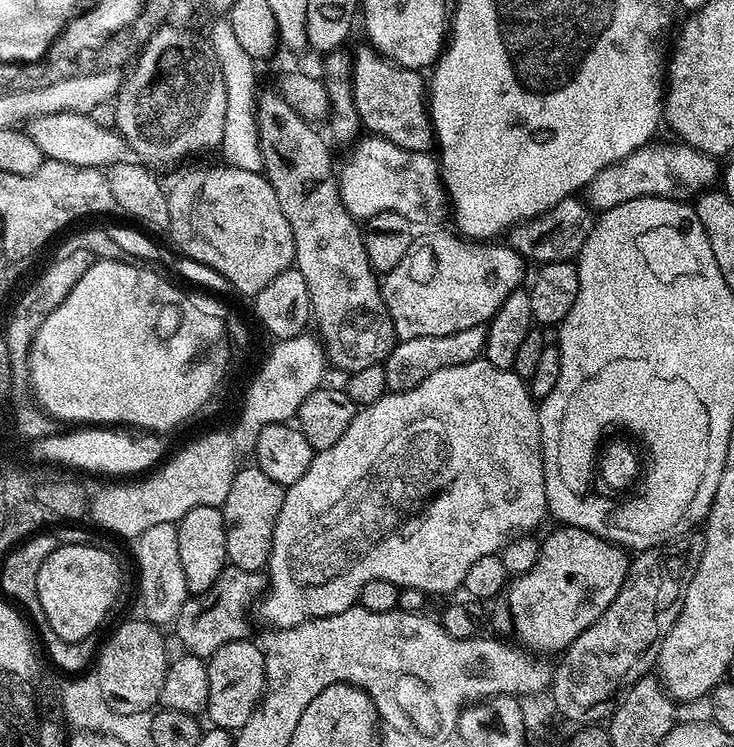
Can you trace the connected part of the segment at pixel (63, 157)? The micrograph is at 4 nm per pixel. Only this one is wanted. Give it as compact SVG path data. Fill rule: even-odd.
M59 112L35 116L27 121L26 131L30 138L37 143L38 149L49 160L70 162L79 168L107 169L109 166L119 164L129 155L130 147L119 132L98 126L91 115L83 112Z

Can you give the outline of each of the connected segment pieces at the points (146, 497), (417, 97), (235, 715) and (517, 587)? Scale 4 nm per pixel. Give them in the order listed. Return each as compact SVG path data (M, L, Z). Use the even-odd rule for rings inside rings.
M208 432L190 441L181 452L169 455L143 478L133 479L133 484L112 484L96 497L93 495L90 512L106 531L135 538L150 530L150 526L162 522L176 524L194 506L221 507L226 502L226 494L230 494L230 482L234 482L237 471L235 438L228 432ZM160 496L164 496L164 516L156 516L156 500Z
M371 46L354 52L352 93L361 125L371 135L381 136L406 150L428 152L434 144L434 133L426 99L426 80L420 76L423 75L417 69L403 68L386 60Z
M251 639L226 642L226 646L218 646L214 655L207 657L208 677L210 678L210 698L208 699L207 722L214 728L239 730L254 714L264 695L264 649L258 643L252 644Z
M556 526L556 529L549 534L548 537L543 537L540 540L540 553L538 554L538 562L534 562L534 566L530 566L530 570L526 570L521 576L513 576L509 579L503 593L502 598L495 601L496 607L496 624L500 628L512 627L516 631L515 639L527 651L533 654L548 654L544 652L556 652L555 654L563 653L565 648L568 648L574 642L574 638L578 638L578 634L582 634L582 630L586 630L597 618L606 610L606 606L610 606L610 602L614 602L614 598L618 598L618 590L622 590L622 582L626 582L626 574L630 563L630 556L625 549L619 544L612 543L611 539L605 538L603 535L589 532L587 527L581 526L578 528L570 528L567 526Z

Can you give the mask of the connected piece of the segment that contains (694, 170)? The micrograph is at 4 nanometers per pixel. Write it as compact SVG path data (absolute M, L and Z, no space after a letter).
M675 142L676 144L656 143L646 143L626 158L603 168L587 186L587 203L593 209L603 210L622 206L622 202L630 202L634 198L642 198L643 196L692 198L711 189L715 185L712 184L715 180L717 183L718 164L713 157L703 152L697 152L695 148L689 148L683 142Z

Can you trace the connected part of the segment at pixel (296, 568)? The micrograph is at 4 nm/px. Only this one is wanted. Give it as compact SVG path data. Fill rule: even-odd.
M479 358L479 359L477 359L477 360L474 360L474 361L470 361L470 362L466 362L466 364L465 364L465 365L458 365L458 366L449 366L449 367L447 367L447 368L445 368L445 369L442 369L442 370L438 370L438 372L437 372L437 373L434 373L434 374L430 374L430 376L429 376L429 377L428 377L428 378L426 378L426 379L425 379L425 380L424 380L424 381L422 381L422 383L421 383L421 384L420 384L420 385L416 385L416 386L414 386L414 388L413 388L413 389L407 389L407 390L405 390L405 392L391 392L391 391L389 391L389 392L388 392L388 393L387 393L387 394L386 394L386 395L385 395L385 396L383 396L383 397L382 397L382 398L378 398L378 402L374 402L374 403L373 403L373 404L365 404L365 405L363 405L363 407L361 407L361 408L360 408L360 409L359 409L359 411L357 411L357 414L356 414L356 416L355 416L355 418L354 418L354 419L352 419L352 421L351 421L351 422L350 422L350 426L346 426L346 434L342 434L342 438L338 438L338 442L334 442L334 446L330 446L330 450L322 450L322 451L321 451L321 452L316 452L316 453L315 453L315 455L313 455L313 458L312 458L312 461L311 461L311 462L310 462L310 466L309 466L309 467L308 467L308 469L307 469L307 470L306 470L306 474L302 474L302 478L298 478L298 482L294 482L294 483L293 483L293 484L290 484L290 485L287 485L287 488L286 488L286 491L285 491L285 494L284 494L284 501L283 501L283 502L282 502L282 510L278 510L278 518L277 518L277 519L276 519L276 525L275 525L275 526L274 526L274 538L273 538L273 539L272 539L272 553L271 553L271 554L270 554L270 558L269 558L269 559L268 559L268 562L267 562L267 565L266 565L266 591L265 591L265 593L264 593L264 595L263 595L263 597L262 597L262 599L261 599L261 600L260 600L260 601L259 601L259 604L258 604L258 612L259 612L259 608L260 608L260 616L261 616L261 618L262 618L262 619L264 619L264 620L265 620L265 622L266 622L266 623L268 623L268 624L269 624L269 626L270 626L270 627L269 627L269 629L272 629L272 630L275 630L275 629L278 629L278 628L293 628L293 627L294 627L294 626L298 626L298 625L299 625L299 624L301 624L301 623L302 623L302 622L306 622L306 621L307 621L307 620L317 620L317 619L318 619L318 618L326 618L326 617L327 617L327 616L329 616L329 615L330 615L330 614L342 614L342 610L346 610L346 609L347 609L347 608L350 608L350 607L353 607L353 605L355 605L355 604L356 604L356 603L357 603L357 601L359 601L359 598L360 598L360 591L361 591L361 590L362 590L362 586L366 586L366 582L370 582L370 581L371 581L371 580L373 580L373 579L374 579L374 578L386 578L386 582L394 582L394 583L395 583L395 584L397 584L397 585L398 585L398 587L400 587L400 588L413 588L413 589L414 589L414 590L422 590L422 591L423 591L423 592L425 592L425 593L426 593L426 594L432 594L432 592L456 592L456 591L457 591L457 592L458 592L458 593L459 593L459 592L460 592L460 591L461 591L461 589L463 589L463 587L464 587L464 579L465 579L465 578L466 578L466 570L470 570L470 566L474 566L474 562L478 562L478 558L486 558L486 557L487 557L487 556L495 556L495 555L497 555L497 553L499 553L499 551L500 551L500 549L501 549L501 548L503 548L503 547L504 547L504 545L505 545L505 544L507 544L507 543L508 543L508 541L509 541L509 540L511 540L511 539L513 539L513 538L515 538L515 537L517 537L517 536L519 536L519 535L521 535L521 534L532 534L532 533L535 533L535 532L536 532L536 531L537 531L537 530L536 530L536 529L535 529L535 528L536 528L536 527L538 527L538 526L539 526L539 524L540 524L540 523L542 523L542 522L543 522L543 520L544 520L544 519L546 519L546 518L547 518L547 519L549 519L549 516L550 516L550 513L549 513L549 510L548 510L548 503L547 503L547 502L546 502L546 490L545 490L545 489L544 489L544 447L543 447L543 446L542 446L542 442L541 442L541 441L540 441L540 413L539 413L539 411L538 411L538 404L537 404L537 401L535 401L535 400L533 400L533 398L532 398L532 394L531 394L531 392L529 392L529 390L528 390L528 385L527 385L527 383L525 383L525 381L523 381L523 380L521 380L521 379L520 379L520 377L519 377L519 376L517 376L517 375L516 375L516 373L515 373L515 372L513 372L513 371L511 371L511 370L509 370L509 369L507 369L507 368L499 368L499 367L498 367L498 366L494 366L494 365L493 365L493 364L491 364L491 362L489 362L489 361L488 361L488 360L486 360L486 359L483 359L483 358Z

